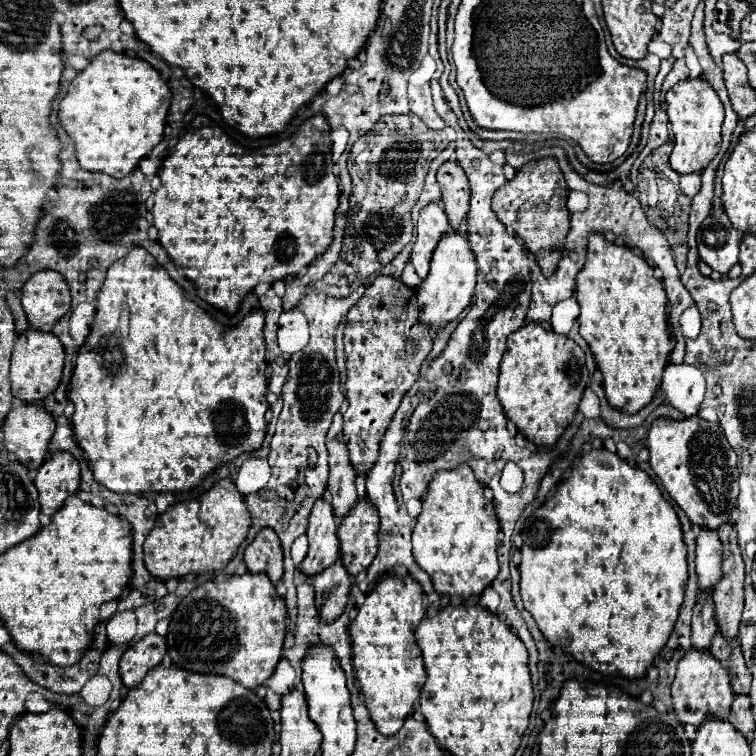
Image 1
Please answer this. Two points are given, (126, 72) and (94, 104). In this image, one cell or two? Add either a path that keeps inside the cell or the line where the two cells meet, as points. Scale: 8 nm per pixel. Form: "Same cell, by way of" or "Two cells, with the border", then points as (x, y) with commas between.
Same cell, by way of (126, 97)

